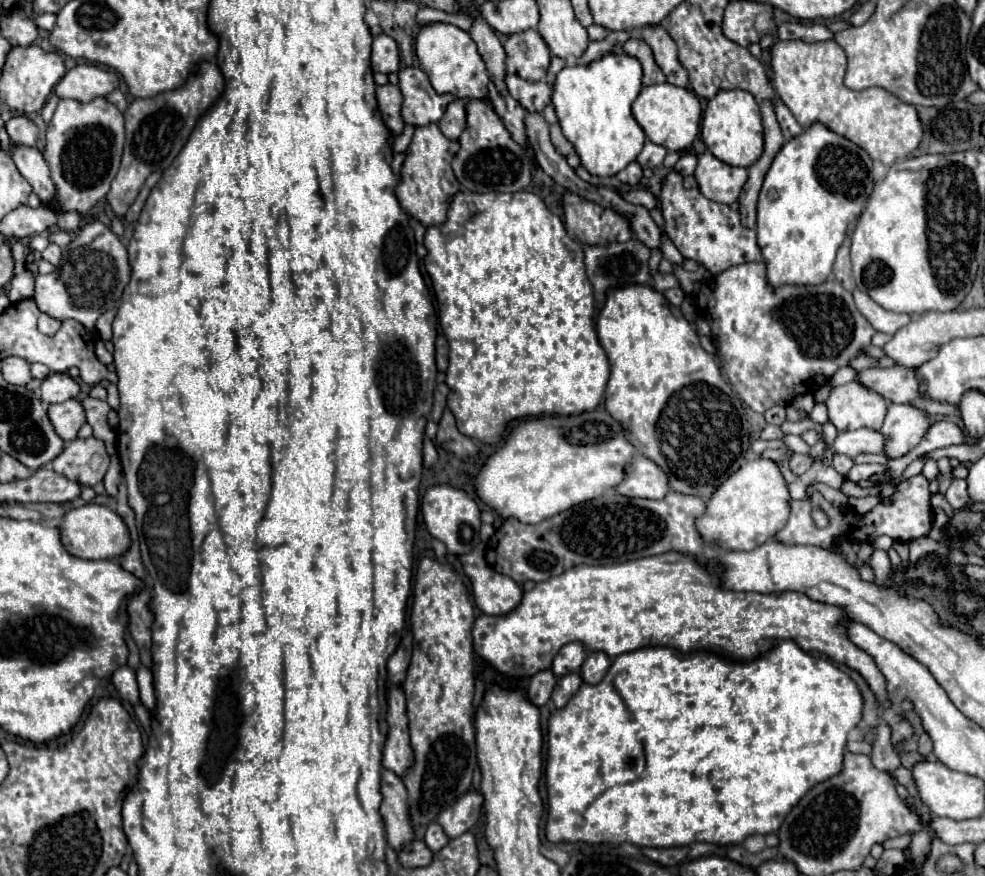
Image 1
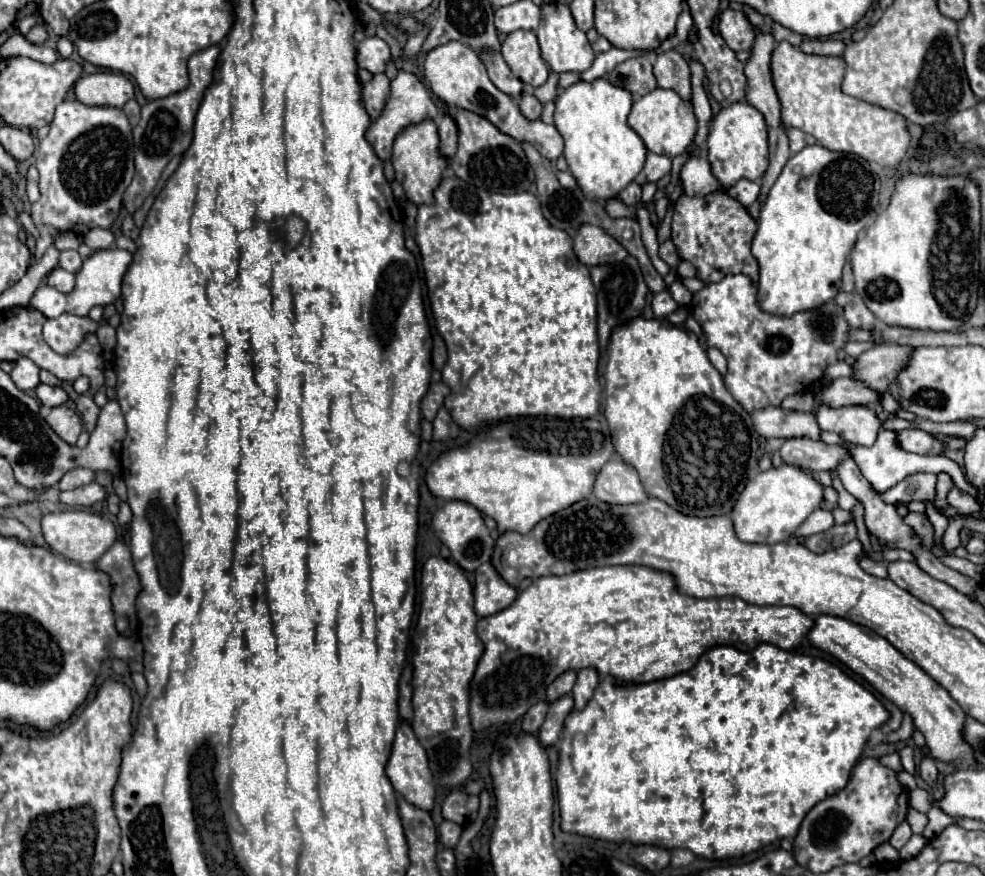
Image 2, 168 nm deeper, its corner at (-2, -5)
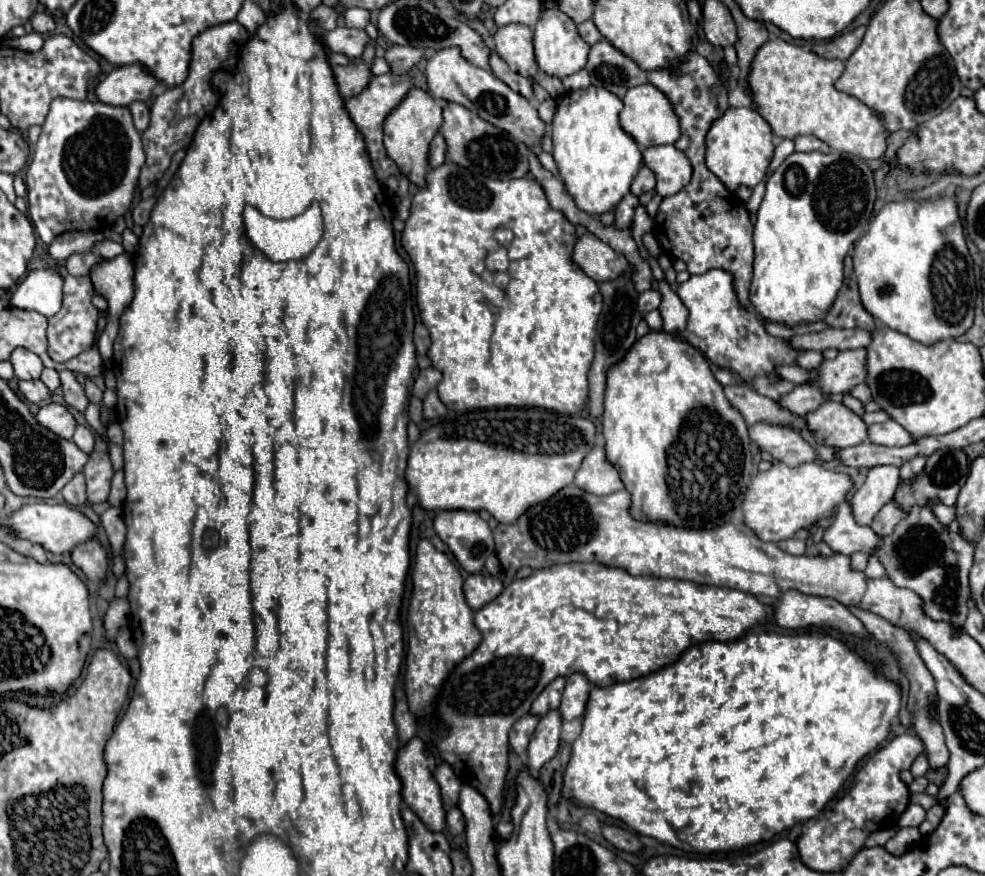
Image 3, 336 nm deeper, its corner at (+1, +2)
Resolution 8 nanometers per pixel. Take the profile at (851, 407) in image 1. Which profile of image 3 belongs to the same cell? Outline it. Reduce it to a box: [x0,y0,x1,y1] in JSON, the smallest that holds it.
[807,399,869,447]

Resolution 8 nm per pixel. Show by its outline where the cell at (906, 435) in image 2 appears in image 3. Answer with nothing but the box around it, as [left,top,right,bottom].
[869,419,913,447]

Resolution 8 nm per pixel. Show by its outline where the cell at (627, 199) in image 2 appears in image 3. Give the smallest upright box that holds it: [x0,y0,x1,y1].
[615,193,639,229]

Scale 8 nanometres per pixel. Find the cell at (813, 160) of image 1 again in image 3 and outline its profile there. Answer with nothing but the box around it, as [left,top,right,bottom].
[751,153,875,325]

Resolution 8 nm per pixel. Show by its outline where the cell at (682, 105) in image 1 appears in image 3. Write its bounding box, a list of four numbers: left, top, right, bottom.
[619,83,681,149]

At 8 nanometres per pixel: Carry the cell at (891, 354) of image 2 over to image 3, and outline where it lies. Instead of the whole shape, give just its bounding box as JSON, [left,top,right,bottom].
[817,349,867,395]

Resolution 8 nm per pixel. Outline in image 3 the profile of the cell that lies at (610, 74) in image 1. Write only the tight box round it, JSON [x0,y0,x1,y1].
[551,85,643,215]

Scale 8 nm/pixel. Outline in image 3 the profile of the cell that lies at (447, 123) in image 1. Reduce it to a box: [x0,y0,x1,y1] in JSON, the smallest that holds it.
[429,133,447,167]

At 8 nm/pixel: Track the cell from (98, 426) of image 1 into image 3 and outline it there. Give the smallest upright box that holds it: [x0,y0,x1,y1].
[59,371,89,411]

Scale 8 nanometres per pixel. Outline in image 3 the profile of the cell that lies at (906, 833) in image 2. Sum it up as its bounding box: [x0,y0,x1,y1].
[897,803,925,827]

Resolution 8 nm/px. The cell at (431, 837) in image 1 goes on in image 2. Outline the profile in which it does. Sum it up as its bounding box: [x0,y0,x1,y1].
[440,820,462,848]

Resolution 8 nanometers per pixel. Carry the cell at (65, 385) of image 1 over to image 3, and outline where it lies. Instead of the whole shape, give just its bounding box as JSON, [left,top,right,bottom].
[19,379,51,403]

